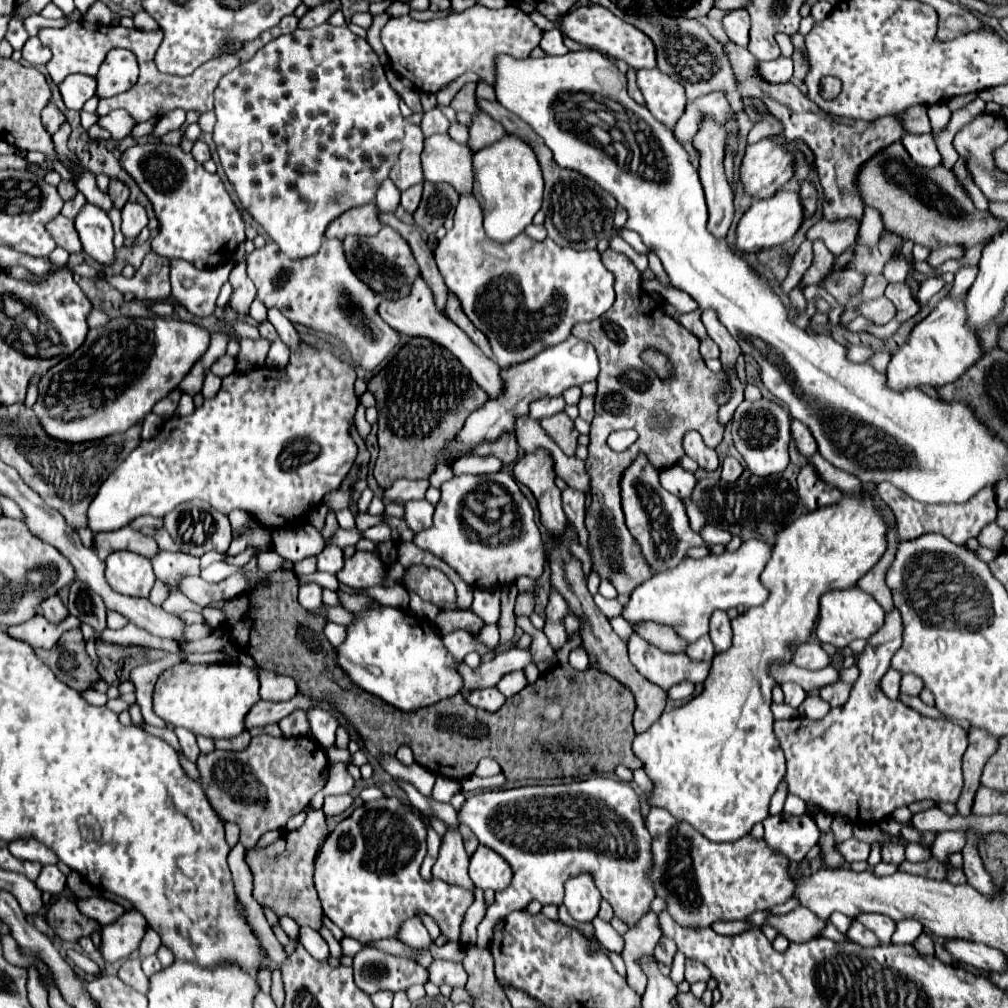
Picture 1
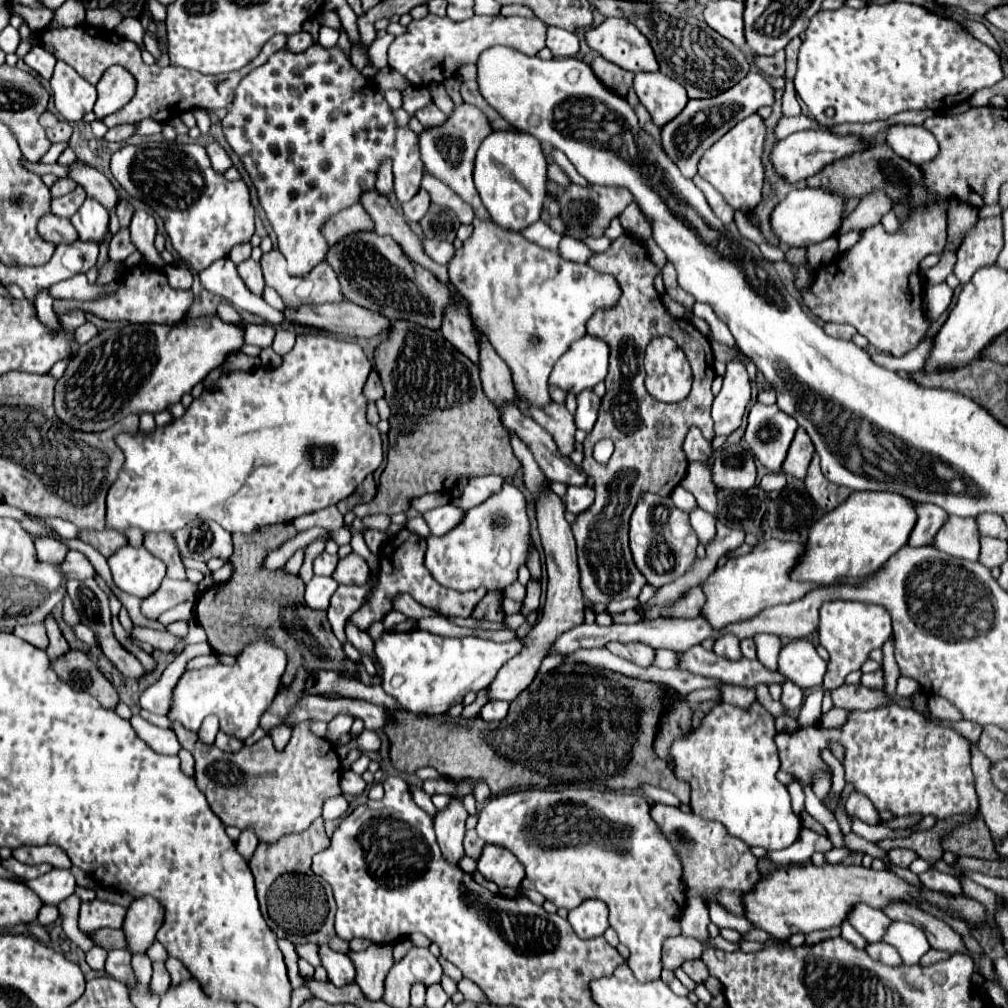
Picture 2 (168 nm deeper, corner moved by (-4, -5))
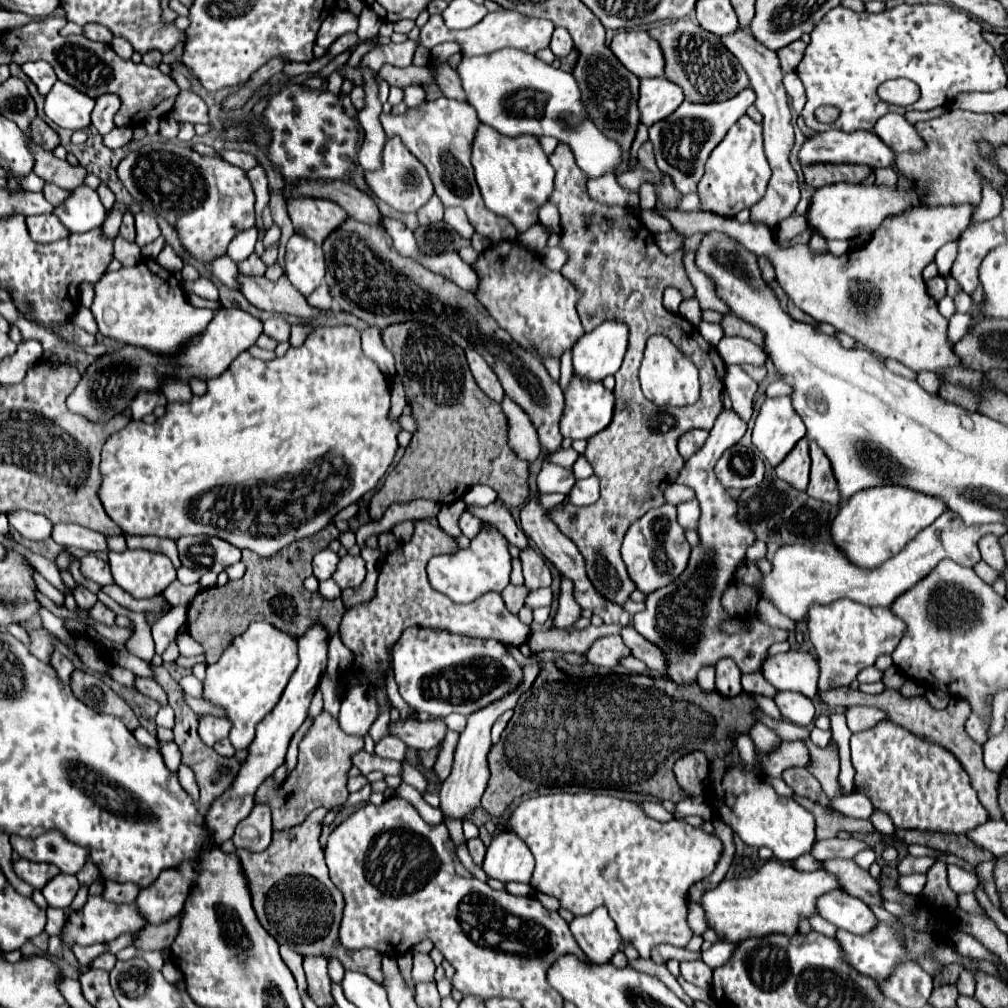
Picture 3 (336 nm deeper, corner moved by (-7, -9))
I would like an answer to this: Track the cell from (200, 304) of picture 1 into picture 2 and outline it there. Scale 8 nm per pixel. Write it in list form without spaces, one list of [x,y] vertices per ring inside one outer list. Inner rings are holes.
[[[165,265],[163,271],[165,271],[167,281],[169,281],[171,287],[175,287],[175,289],[191,289],[191,283],[193,283],[191,271],[179,269],[179,267],[173,267],[173,265]]]

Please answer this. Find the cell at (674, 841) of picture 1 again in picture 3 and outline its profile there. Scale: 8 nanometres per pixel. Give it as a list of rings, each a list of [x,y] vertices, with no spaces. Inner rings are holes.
[[[640,801],[638,805],[642,807],[644,813],[648,813],[648,817],[652,817],[656,821],[670,821],[672,819],[672,813],[668,813],[662,807],[662,803],[658,803],[658,801]]]

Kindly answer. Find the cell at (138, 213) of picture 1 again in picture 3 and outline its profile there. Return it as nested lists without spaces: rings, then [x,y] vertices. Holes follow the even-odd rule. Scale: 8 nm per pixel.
[[[136,213],[134,217],[136,217],[136,245],[144,247],[160,235],[160,227],[156,219],[148,213]]]

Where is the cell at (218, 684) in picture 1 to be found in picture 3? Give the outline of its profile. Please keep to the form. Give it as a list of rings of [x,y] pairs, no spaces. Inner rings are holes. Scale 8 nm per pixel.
[[[266,621],[250,623],[250,627],[232,639],[222,657],[206,667],[204,699],[222,705],[226,717],[232,721],[230,743],[242,751],[252,743],[256,725],[276,707],[284,687],[298,667],[298,641],[294,635],[272,627]]]

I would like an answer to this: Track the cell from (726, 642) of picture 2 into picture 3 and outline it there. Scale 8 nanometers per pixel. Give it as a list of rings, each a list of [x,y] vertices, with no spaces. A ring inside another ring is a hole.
[[[722,659],[716,663],[716,691],[724,697],[734,697],[742,691],[740,685],[740,669],[732,663],[732,659]]]

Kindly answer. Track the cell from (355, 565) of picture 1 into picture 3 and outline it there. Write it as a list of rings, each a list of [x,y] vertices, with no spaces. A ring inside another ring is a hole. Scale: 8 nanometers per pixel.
[[[346,555],[338,561],[338,567],[332,575],[332,579],[342,587],[358,587],[366,577],[366,567],[364,567],[364,559],[362,557],[352,557]]]

